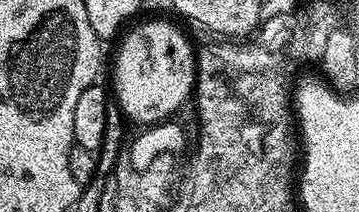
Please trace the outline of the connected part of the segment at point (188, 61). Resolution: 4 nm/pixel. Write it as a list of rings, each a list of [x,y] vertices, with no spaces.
[[[155,19],[135,26],[122,41],[111,89],[120,112],[130,122],[156,125],[172,118],[169,116],[186,101],[188,104],[194,92],[196,72],[197,53],[188,37],[175,24]]]

